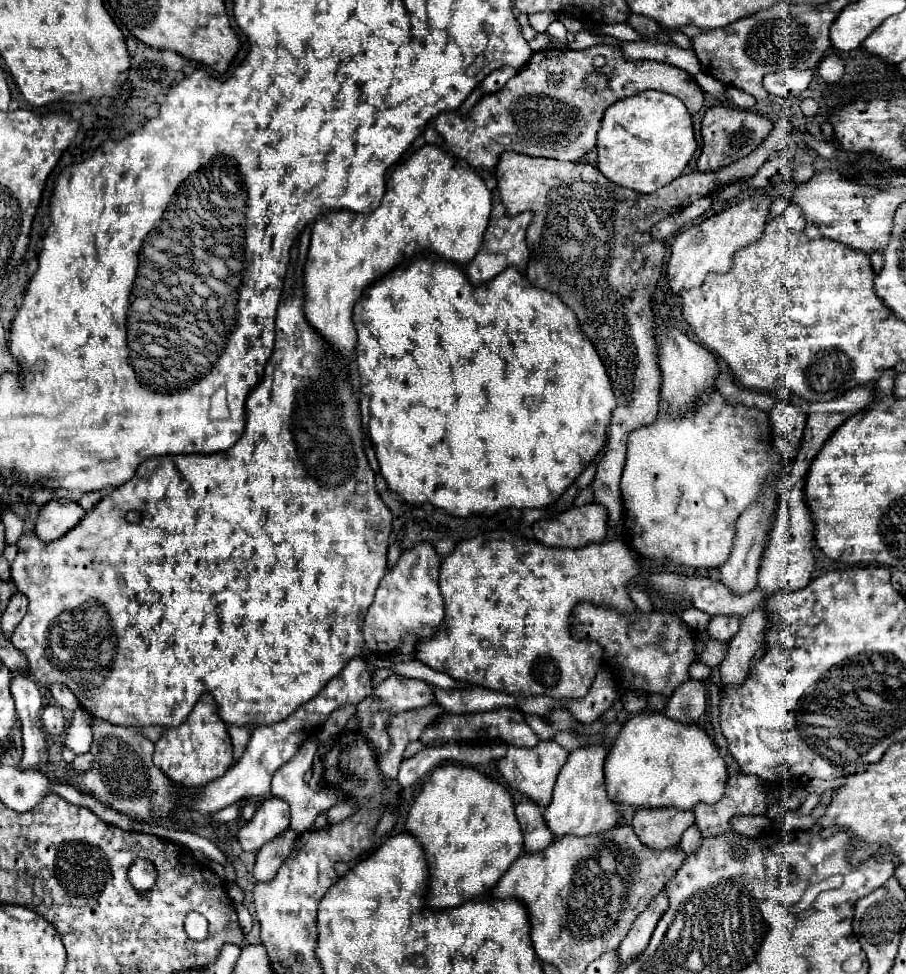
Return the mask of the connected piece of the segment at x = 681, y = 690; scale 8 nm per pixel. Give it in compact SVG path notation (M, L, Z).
M689 679L673 691L665 705L665 715L669 715L669 719L675 721L701 723L705 713L705 701L707 701L705 685L701 681Z

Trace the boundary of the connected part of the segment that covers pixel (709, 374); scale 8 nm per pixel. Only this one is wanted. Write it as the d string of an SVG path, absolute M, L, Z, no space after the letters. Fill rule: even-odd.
M661 319L661 325L655 327L657 341L657 363L661 369L661 399L669 403L669 409L679 411L685 405L693 405L703 389L713 389L715 375L719 371L715 357L685 333L673 327L669 319Z

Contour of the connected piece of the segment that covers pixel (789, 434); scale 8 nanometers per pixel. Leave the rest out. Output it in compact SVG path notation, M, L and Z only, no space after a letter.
M777 403L771 409L769 417L771 417L773 433L785 437L789 443L793 443L793 447L797 447L801 443L805 419L807 419L807 415L803 411L795 409L791 403Z

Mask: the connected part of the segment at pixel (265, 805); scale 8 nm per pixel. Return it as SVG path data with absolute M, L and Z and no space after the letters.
M279 797L265 799L253 819L245 823L237 839L245 851L259 851L263 843L281 835L289 827L289 803Z

